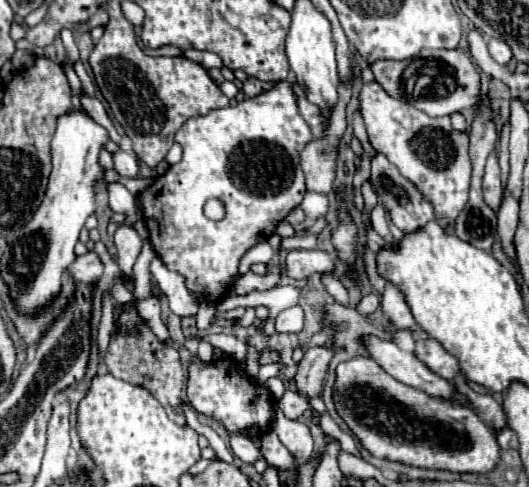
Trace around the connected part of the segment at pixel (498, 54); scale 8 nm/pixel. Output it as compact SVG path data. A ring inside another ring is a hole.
M489 39L489 53L495 61L499 61L501 65L507 65L511 59L513 59L513 53L511 53L511 47L501 41L501 39Z

